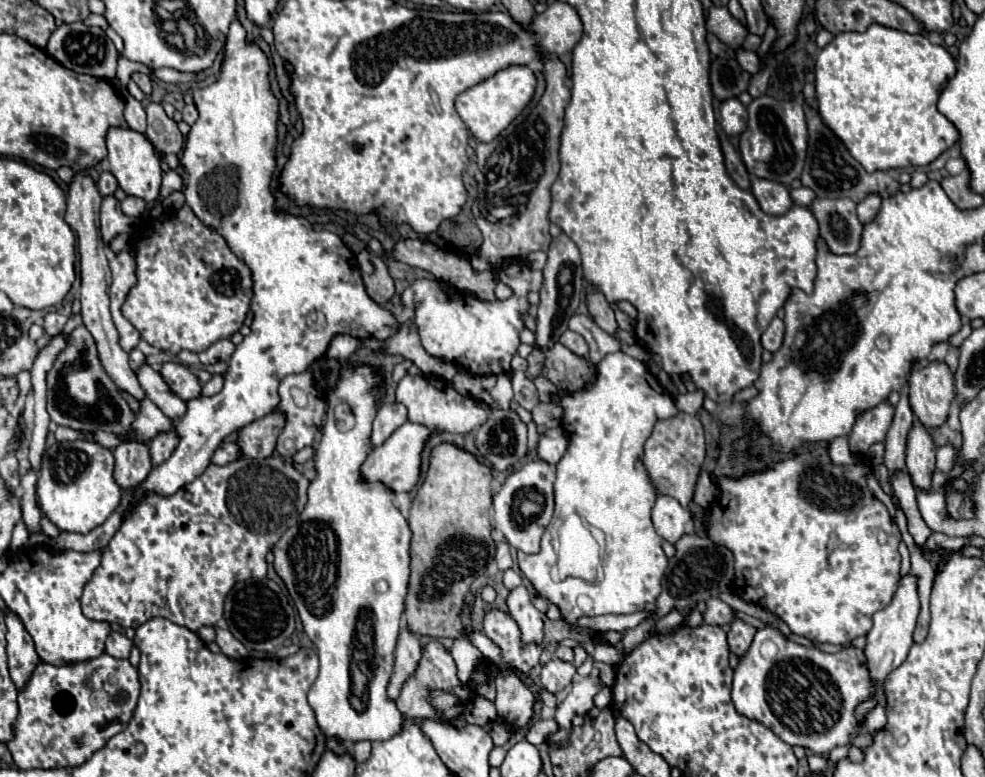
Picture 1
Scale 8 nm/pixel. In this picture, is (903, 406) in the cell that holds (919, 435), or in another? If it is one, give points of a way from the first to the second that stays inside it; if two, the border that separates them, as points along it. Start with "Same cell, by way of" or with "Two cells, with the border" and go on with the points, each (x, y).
Two cells, with the border (905, 469), (905, 455), (906, 444), (908, 441), (908, 432), (910, 432), (910, 428), (912, 428), (912, 424), (915, 422), (915, 419)

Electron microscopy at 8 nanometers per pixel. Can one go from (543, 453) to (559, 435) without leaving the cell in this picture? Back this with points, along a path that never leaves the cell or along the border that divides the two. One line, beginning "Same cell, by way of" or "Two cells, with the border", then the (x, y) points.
Same cell, by way of (554, 442)

